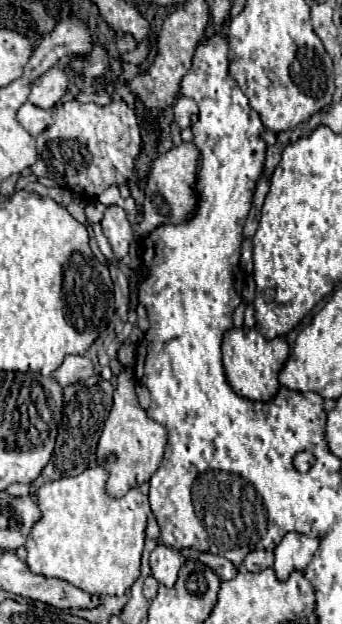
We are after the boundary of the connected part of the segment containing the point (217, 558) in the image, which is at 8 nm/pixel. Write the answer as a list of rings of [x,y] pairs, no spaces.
[[[179,549],[179,553],[185,557],[185,559],[195,559],[203,565],[207,565],[219,579],[227,581],[227,579],[233,579],[237,569],[235,565],[231,565],[231,561],[227,561],[225,557],[221,555],[211,555],[211,553],[205,553],[205,551],[197,551],[197,549]]]

